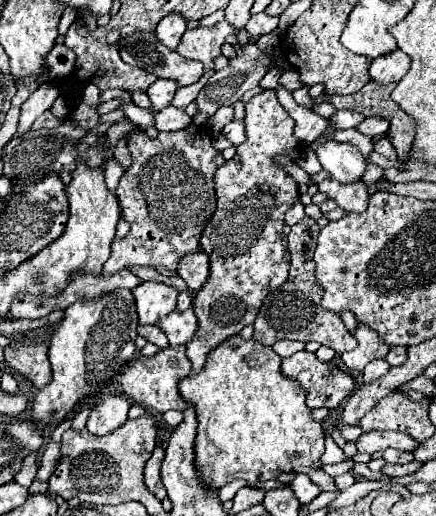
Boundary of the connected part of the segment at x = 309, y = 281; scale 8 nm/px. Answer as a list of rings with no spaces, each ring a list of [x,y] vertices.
[[[303,217],[299,223],[291,227],[289,233],[289,253],[291,253],[291,271],[289,279],[281,285],[281,289],[273,291],[261,305],[255,319],[253,339],[263,345],[273,345],[281,339],[299,339],[299,341],[319,341],[321,345],[331,347],[335,353],[345,353],[355,349],[355,337],[345,329],[339,315],[321,307],[321,287],[315,277],[315,263],[311,259],[313,249],[317,245],[319,227],[315,219]]]

